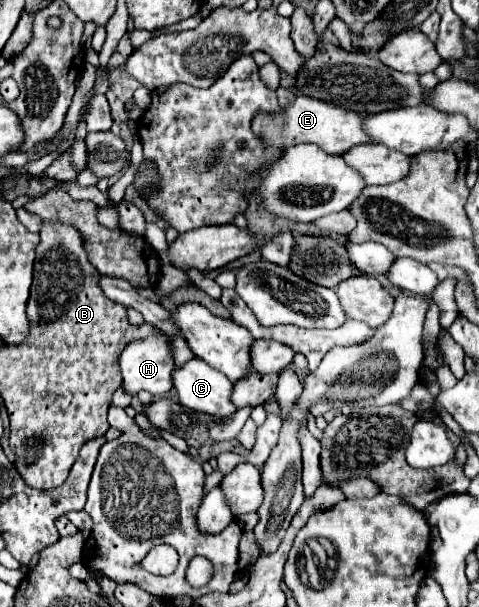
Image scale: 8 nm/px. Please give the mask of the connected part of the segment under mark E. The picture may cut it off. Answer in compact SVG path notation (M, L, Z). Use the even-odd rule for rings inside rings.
M297 96L281 114L257 114L253 120L253 130L269 144L279 146L295 146L303 142L311 142L321 146L329 154L345 154L359 144L377 144L363 128L365 116L353 110L345 110L341 106L333 106L311 96Z

